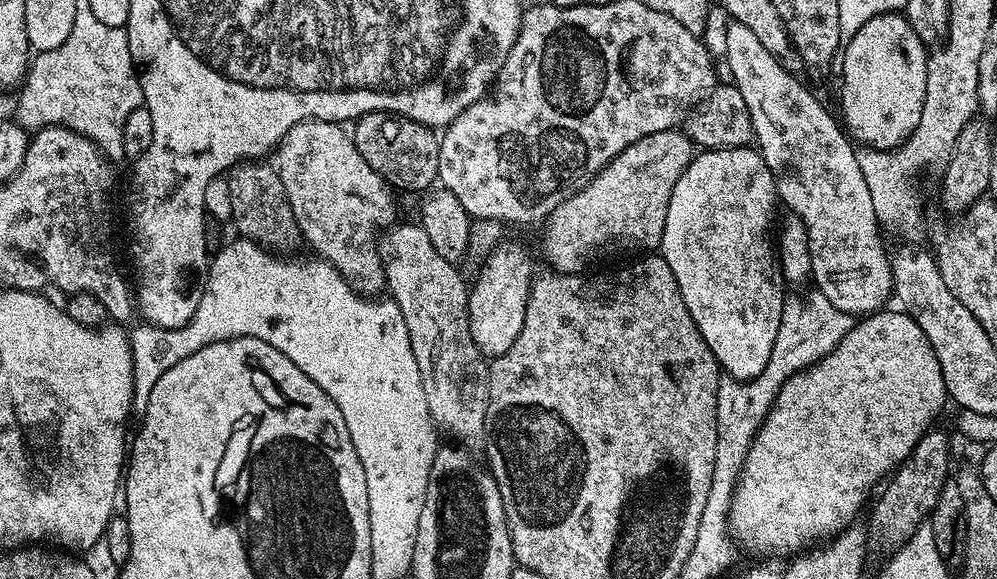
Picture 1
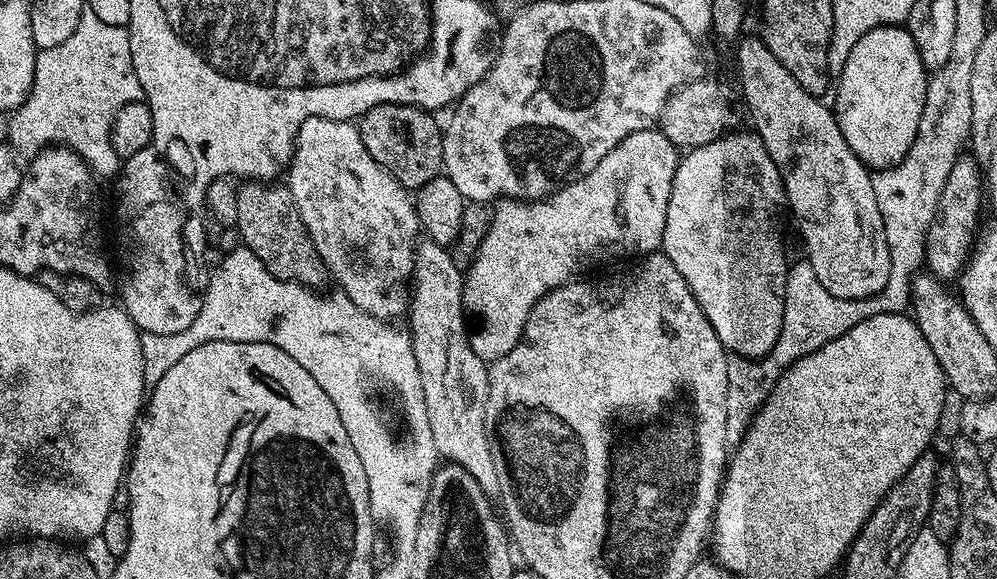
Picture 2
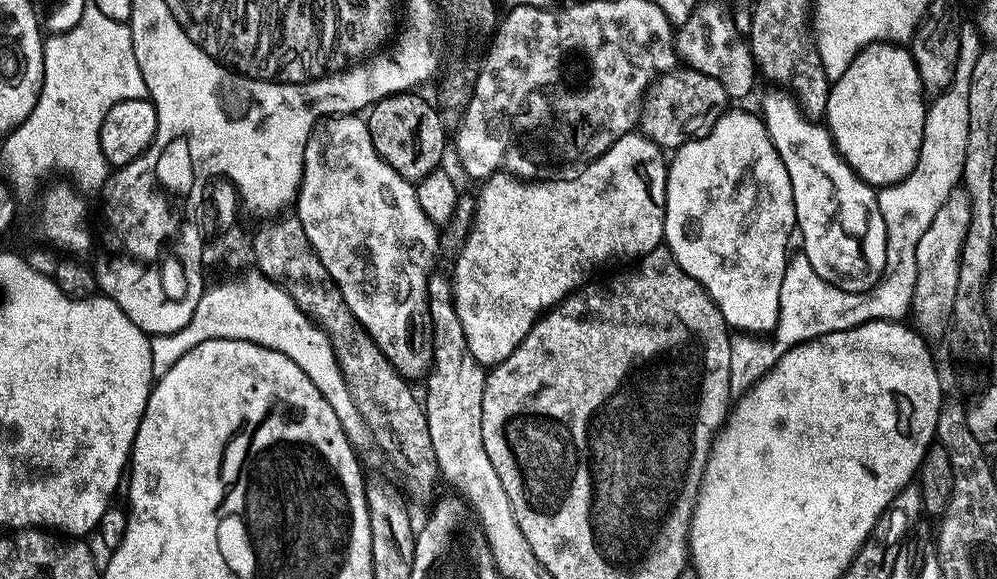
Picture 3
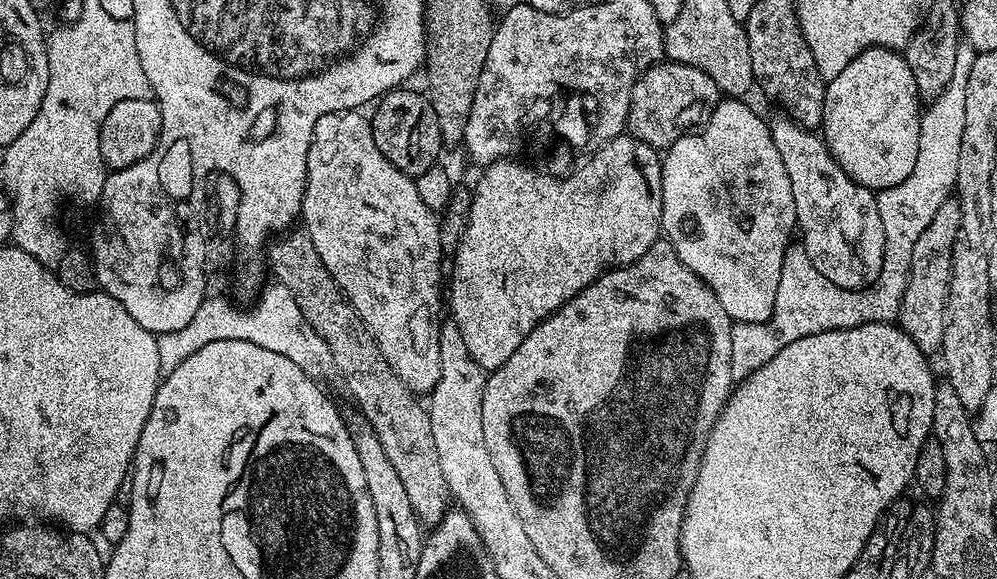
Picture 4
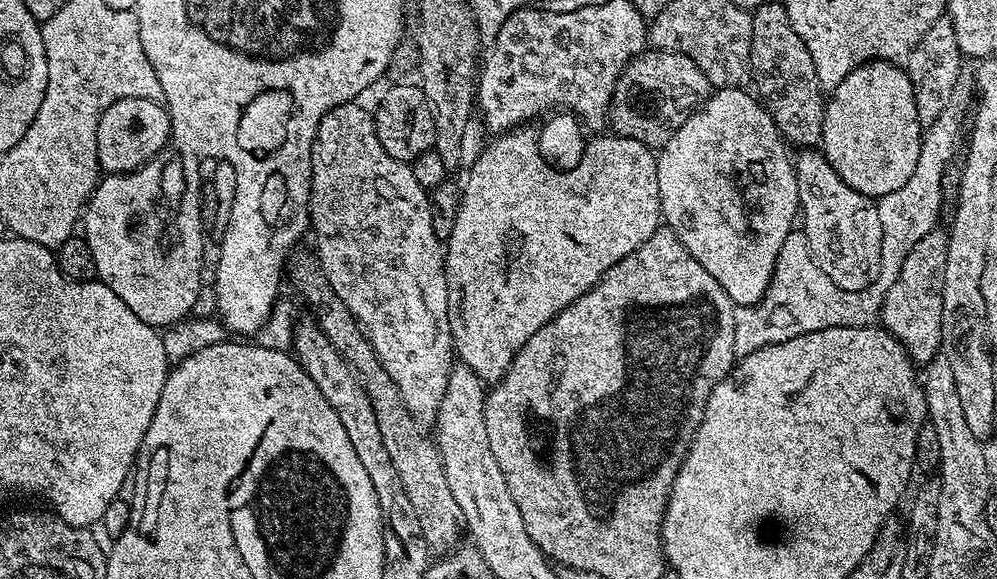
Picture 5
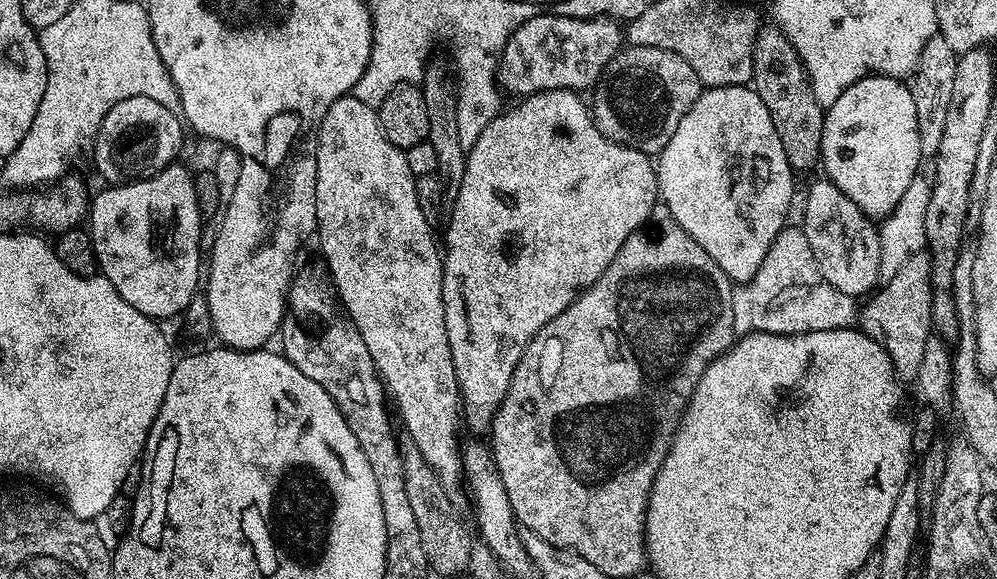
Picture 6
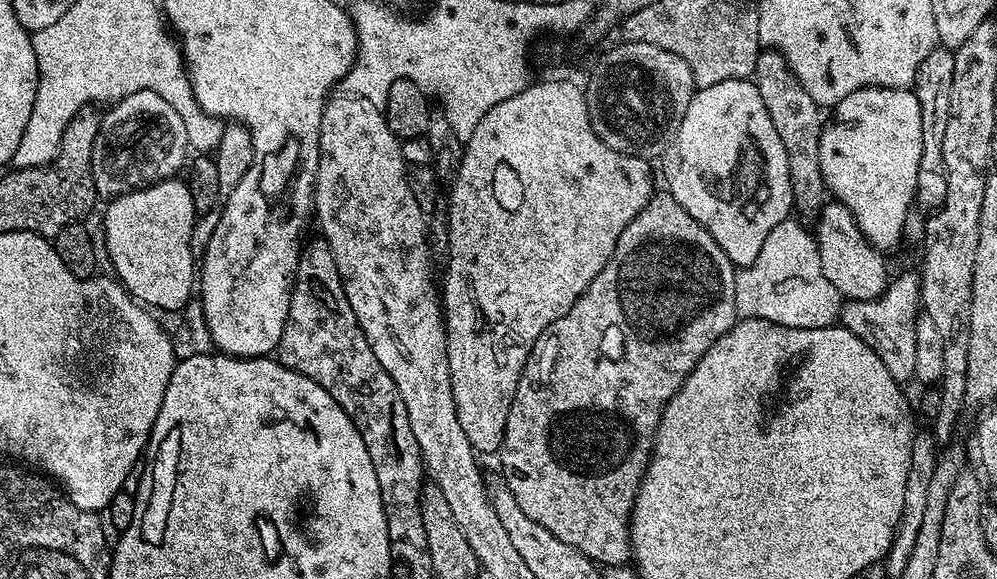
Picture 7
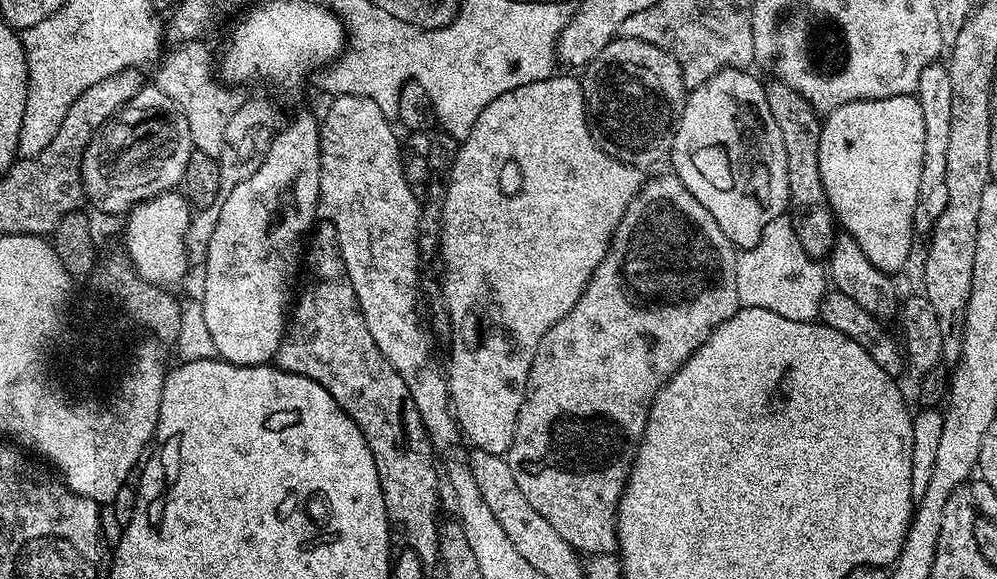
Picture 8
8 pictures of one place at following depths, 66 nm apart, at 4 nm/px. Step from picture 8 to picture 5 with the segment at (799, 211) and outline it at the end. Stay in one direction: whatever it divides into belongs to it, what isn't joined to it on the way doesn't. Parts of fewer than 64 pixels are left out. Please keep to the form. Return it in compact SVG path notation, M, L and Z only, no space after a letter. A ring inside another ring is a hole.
M766 2L752 12L750 70L751 87L785 141L796 150L815 149L824 139L826 92L814 74L814 58L794 34L783 3Z

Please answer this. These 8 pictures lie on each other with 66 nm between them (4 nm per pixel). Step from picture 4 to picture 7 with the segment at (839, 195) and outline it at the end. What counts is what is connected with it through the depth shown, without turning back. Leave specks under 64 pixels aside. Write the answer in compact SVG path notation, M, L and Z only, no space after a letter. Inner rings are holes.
M825 203L814 224L818 254L822 258L822 270L826 278L838 289L841 297L850 300L878 300L890 283L885 257L862 234L858 222L845 204Z

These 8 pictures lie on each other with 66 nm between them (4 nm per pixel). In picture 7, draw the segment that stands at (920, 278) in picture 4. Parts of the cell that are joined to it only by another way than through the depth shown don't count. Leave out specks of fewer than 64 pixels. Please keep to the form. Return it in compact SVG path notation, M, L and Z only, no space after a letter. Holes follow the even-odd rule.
M915 271L904 272L889 283L888 289L878 300L845 299L840 306L839 327L850 330L857 338L862 338L882 362L886 362L886 370L890 370L890 378L894 378L902 386L914 377L916 365L916 340L914 330L916 319L922 314L920 303L920 277Z

